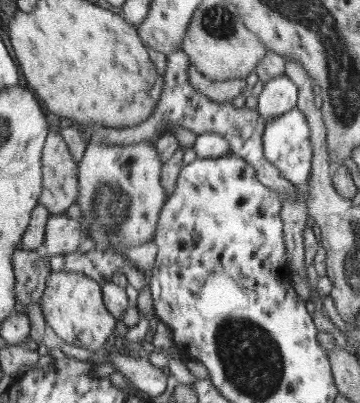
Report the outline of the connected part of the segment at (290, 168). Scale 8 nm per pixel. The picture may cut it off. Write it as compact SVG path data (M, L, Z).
M297 107L265 121L262 135L262 147L266 159L275 165L281 176L294 186L306 186L312 171L312 144L310 143L310 126L306 116Z

